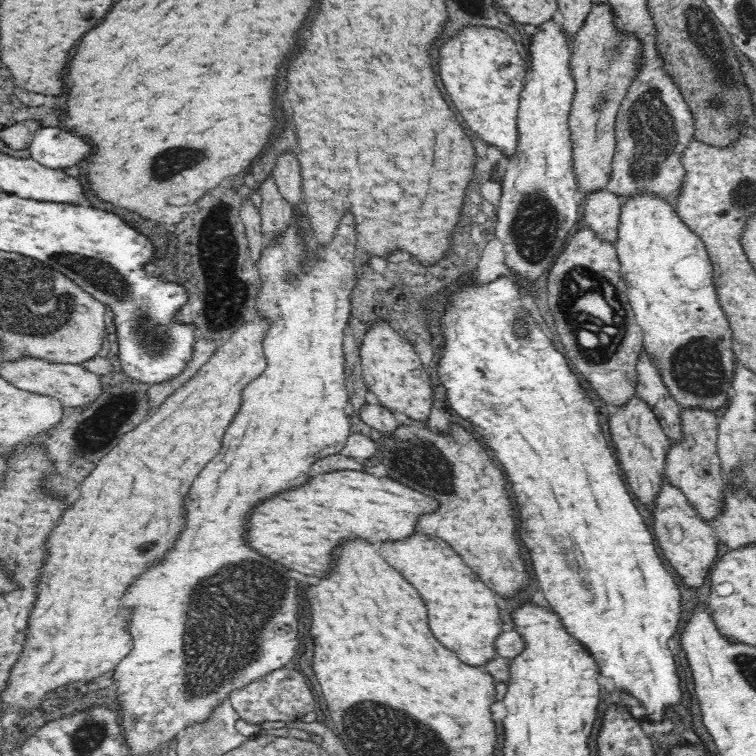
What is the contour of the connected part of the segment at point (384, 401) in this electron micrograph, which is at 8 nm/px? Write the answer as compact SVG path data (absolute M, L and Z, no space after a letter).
M378 319L367 328L359 352L358 359L361 359L361 369L365 384L377 396L379 403L390 410L394 410L394 412L404 412L412 420L426 422L432 405L430 376L408 340L394 330L388 321Z

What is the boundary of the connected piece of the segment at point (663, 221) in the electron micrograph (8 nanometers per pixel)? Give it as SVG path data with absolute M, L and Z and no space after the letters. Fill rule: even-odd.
M636 193L629 196L626 200L622 200L622 208L617 226L617 239L613 244L615 246L617 257L620 263L620 274L626 281L627 295L631 308L634 311L635 319L642 332L644 332L644 348L652 361L658 365L658 371L662 375L662 381L666 383L668 392L672 395L674 401L678 402L681 408L684 407L700 407L700 409L721 413L727 406L729 398L732 397L732 379L735 368L735 354L732 352L732 329L729 328L728 319L725 317L719 302L717 301L716 289L713 285L713 266L710 262L705 244L700 240L700 237L682 221L672 204L666 200L659 198L656 193Z

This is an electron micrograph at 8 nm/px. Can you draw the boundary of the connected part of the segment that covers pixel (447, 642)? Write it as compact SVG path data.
M420 532L404 540L384 542L380 546L380 554L384 554L384 560L392 568L404 574L405 580L416 586L428 610L430 628L446 648L456 652L458 658L470 666L480 667L496 658L495 640L502 632L503 622L495 592L466 566L446 542L436 535L426 536Z

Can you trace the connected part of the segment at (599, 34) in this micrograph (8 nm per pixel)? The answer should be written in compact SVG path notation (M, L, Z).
M592 3L591 11L588 13L588 16L584 19L582 26L576 31L576 34L573 36L571 40L571 74L575 81L575 96L573 97L571 108L568 116L568 127L571 133L572 138L572 160L573 160L573 169L576 174L578 190L580 192L580 198L586 196L588 193L602 190L607 188L608 184L608 173L611 170L611 164L613 161L613 156L615 153L615 120L616 114L618 114L618 110L620 110L620 106L628 93L628 88L632 85L632 82L638 77L638 74L641 70L641 64L638 63L638 58L642 56L642 43L640 43L640 39L638 37L634 37L632 33L624 33L624 31L620 31L618 27L616 27L616 23L614 23L614 11L612 11L612 7L608 5L608 3Z

